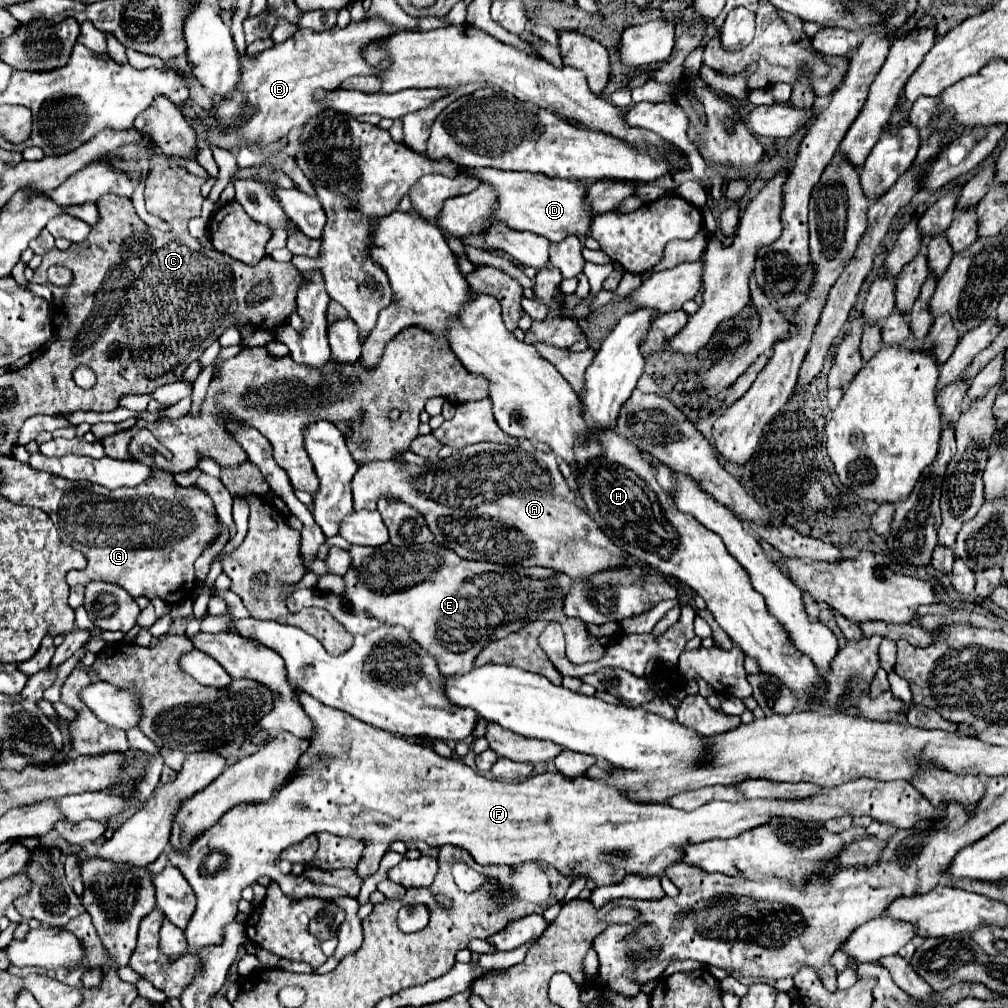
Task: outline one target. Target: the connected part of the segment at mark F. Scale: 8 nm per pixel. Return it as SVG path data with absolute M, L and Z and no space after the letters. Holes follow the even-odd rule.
M298 690L296 696L298 696L298 700L302 702L306 714L308 714L308 716L312 718L312 722L316 724L316 736L314 736L314 740L310 742L310 748L302 754L302 758L300 758L300 762L298 762L298 766L300 766L300 768L298 768L298 774L294 774L294 776L284 784L284 788L280 788L280 790L274 794L274 798L270 798L268 802L244 802L244 804L238 804L238 806L230 808L230 810L214 824L214 828L212 828L212 832L214 832L214 830L218 832L218 838L212 840L212 844L216 842L216 848L204 848L204 850L200 850L200 848L194 846L194 848L188 850L186 856L184 856L184 854L178 854L178 852L174 852L174 850L168 852L168 860L186 876L188 884L192 886L192 890L194 890L194 894L196 894L196 898L198 898L196 912L194 912L194 916L192 916L192 920L188 922L186 932L184 932L184 934L186 934L186 944L188 944L186 954L190 954L190 952L196 954L198 950L202 950L202 948L206 948L206 946L222 944L224 926L228 926L230 922L234 922L234 916L238 914L240 892L242 892L246 886L254 884L258 876L268 874L268 878L272 878L274 882L278 882L278 884L282 886L284 894L290 896L290 898L318 896L318 898L324 900L331 900L336 897L348 896L347 892L340 888L308 882L306 876L282 874L280 868L278 868L280 852L282 852L284 848L288 848L288 846L294 844L294 842L302 842L306 836L318 834L318 832L328 832L337 836L350 836L350 838L366 840L366 848L364 848L364 852L362 852L362 858L356 869L356 872L358 872L364 880L366 880L370 874L375 874L378 871L382 856L386 854L390 842L396 842L396 840L402 840L402 842L408 842L408 840L422 840L422 842L426 842L428 846L438 846L438 848L440 848L440 846L446 846L446 844L458 846L458 848L466 850L468 854L472 854L472 858L474 858L478 864L482 864L482 866L488 866L488 864L508 864L508 866L514 866L514 864L522 864L522 862L546 862L546 864L554 866L560 874L566 874L566 876L568 876L568 874L570 874L570 876L588 874L588 878L594 880L598 886L610 886L610 884L622 882L626 874L642 874L642 876L646 876L646 874L658 874L658 876L662 876L664 870L666 870L666 866L676 864L676 862L682 860L682 846L706 842L706 840L712 840L712 838L734 838L734 836L738 836L738 834L742 834L742 832L746 832L746 830L752 830L752 828L756 828L756 826L768 824L770 818L776 818L776 816L790 816L790 818L796 818L796 820L802 820L802 822L826 822L826 820L840 818L840 816L852 816L852 818L854 818L854 816L864 816L864 814L866 814L866 816L872 816L872 820L876 820L876 822L882 822L882 824L892 826L894 830L912 830L912 828L914 828L918 822L922 822L922 820L934 820L934 818L938 820L938 818L944 818L944 808L932 808L932 804L930 804L930 802L928 802L910 782L880 782L880 780L868 780L868 778L860 778L860 780L854 780L854 782L846 782L846 784L842 784L842 786L838 786L838 788L826 790L826 794L818 794L818 796L814 796L814 798L804 798L804 800L798 800L798 802L770 802L770 800L708 802L706 806L700 806L698 810L692 810L692 812L676 810L676 808L672 808L672 806L668 806L668 804L640 804L640 802L630 802L630 800L624 798L614 786L602 784L602 782L596 782L596 780L590 780L590 778L586 778L585 775L580 775L578 778L566 778L566 776L558 774L558 772L544 772L544 774L526 778L524 782L486 780L484 776L476 774L472 768L468 768L466 764L462 764L462 762L458 762L458 760L442 758L442 756L438 756L432 748L426 748L426 746L416 744L416 742L410 742L410 740L406 740L406 738L402 738L402 736L398 736L398 734L386 734L384 730L378 730L378 728L374 728L374 726L366 726L364 722L358 722L356 718L350 718L350 714L346 714L346 712L342 712L342 710L336 710L336 708L330 708L330 706L318 702L316 698L312 698L310 694L306 694L304 690ZM602 848L620 848L620 850L624 852L624 856L602 854L602 852L600 852Z

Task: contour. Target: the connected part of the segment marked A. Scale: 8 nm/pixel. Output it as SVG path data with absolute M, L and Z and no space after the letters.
M480 442L456 450L448 460L434 462L430 466L402 464L394 460L366 462L352 478L354 510L376 510L380 496L396 496L424 514L434 540L440 546L454 550L462 558L500 562L508 566L546 566L556 572L564 572L570 578L590 578L602 570L618 570L626 566L626 556L610 542L602 528L578 506L578 496L568 488L564 476L558 470L556 456L534 450L530 442L520 442L518 448L504 444Z

